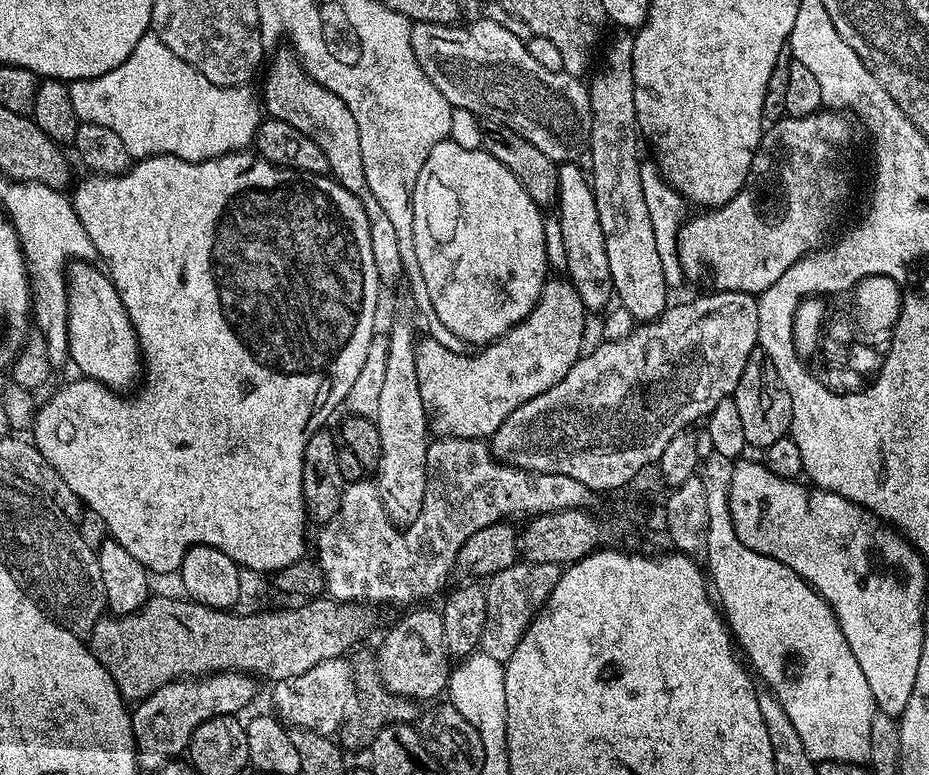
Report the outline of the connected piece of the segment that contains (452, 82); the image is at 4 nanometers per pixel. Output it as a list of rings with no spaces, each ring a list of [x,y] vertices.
[[[476,18],[473,24],[468,24],[463,28],[463,23],[454,24],[435,24],[434,22],[422,22],[421,24],[412,24],[412,33],[410,34],[411,45],[414,46],[414,56],[418,58],[418,64],[422,66],[422,70],[426,74],[426,78],[430,78],[430,82],[434,82],[434,86],[438,86],[438,90],[452,104],[453,108],[461,108],[462,110],[470,110],[477,118],[484,120],[496,120],[499,124],[510,126],[510,130],[514,130],[518,134],[522,134],[522,138],[526,138],[526,142],[534,142],[534,146],[538,146],[538,150],[542,150],[542,154],[546,154],[546,158],[557,162],[572,162],[578,154],[582,154],[588,146],[588,139],[592,136],[592,111],[590,110],[590,94],[588,93],[588,85],[579,76],[572,76],[569,72],[555,72],[554,70],[545,70],[537,60],[530,55],[527,43],[519,40],[514,34],[506,30],[506,26],[500,25],[498,22]]]

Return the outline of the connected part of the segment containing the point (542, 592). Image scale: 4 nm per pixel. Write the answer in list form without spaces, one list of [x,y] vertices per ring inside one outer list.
[[[517,562],[506,570],[495,572],[484,588],[486,624],[482,629],[479,651],[490,654],[490,658],[494,658],[502,665],[507,664],[510,654],[518,650],[522,634],[526,634],[532,620],[550,598],[554,586],[558,586],[561,571],[561,565],[550,562]]]

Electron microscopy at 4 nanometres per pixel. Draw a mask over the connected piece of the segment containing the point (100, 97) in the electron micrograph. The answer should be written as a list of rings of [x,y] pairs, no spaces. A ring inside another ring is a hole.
[[[154,34],[144,36],[134,46],[130,58],[122,62],[122,66],[114,66],[106,74],[98,78],[86,78],[73,80],[68,84],[68,93],[70,94],[71,105],[74,106],[75,114],[79,121],[98,126],[105,126],[106,130],[114,130],[118,138],[122,138],[122,143],[126,145],[126,150],[130,150],[133,158],[143,158],[146,156],[177,156],[183,160],[212,160],[215,156],[224,156],[227,152],[239,152],[247,149],[254,140],[254,123],[252,124],[252,92],[251,87],[241,86],[238,88],[217,88],[215,84],[210,83],[205,76],[198,74],[194,66],[182,62],[170,46],[166,46]]]

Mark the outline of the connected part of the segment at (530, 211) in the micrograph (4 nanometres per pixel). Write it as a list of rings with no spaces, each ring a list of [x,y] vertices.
[[[453,140],[438,142],[438,146],[434,146],[434,150],[430,150],[430,158],[426,158],[426,162],[422,166],[422,174],[418,174],[418,182],[414,186],[412,195],[412,209],[414,210],[414,254],[418,254],[418,266],[422,266],[422,282],[426,282],[426,294],[430,294],[434,314],[438,314],[438,318],[442,322],[442,326],[446,326],[446,330],[454,330],[457,341],[465,340],[468,344],[476,344],[472,346],[491,344],[493,340],[497,340],[499,336],[505,336],[514,325],[521,324],[531,314],[542,294],[544,282],[550,276],[546,237],[543,234],[545,213],[542,211],[541,205],[534,203],[530,194],[526,194],[522,182],[518,182],[518,178],[514,178],[511,170],[502,166],[502,162],[498,162],[498,158],[485,152],[483,147],[465,150]]]

